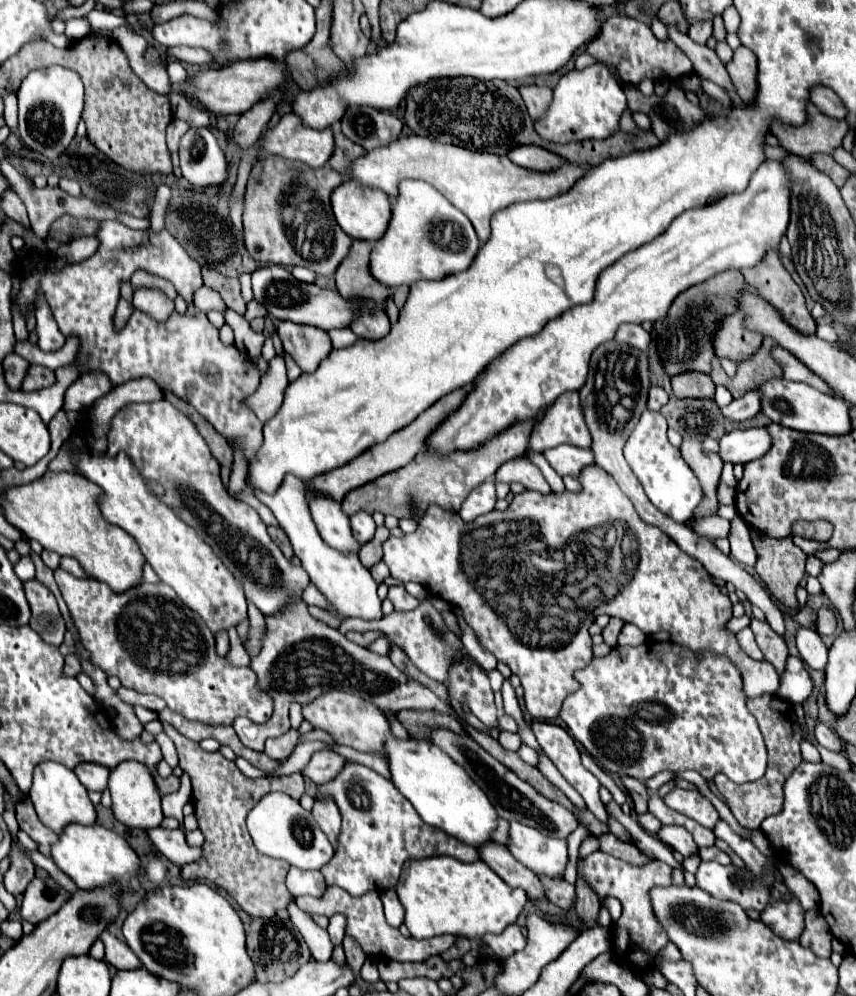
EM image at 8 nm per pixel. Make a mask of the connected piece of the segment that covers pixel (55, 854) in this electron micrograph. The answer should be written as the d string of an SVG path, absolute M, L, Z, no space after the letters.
M70 823L64 827L62 835L58 837L56 843L50 845L50 855L58 869L66 873L78 889L94 889L108 885L112 879L120 881L122 891L132 889L132 879L138 877L140 869L140 859L128 845L128 841L114 831L94 823L94 825L80 825L80 823Z

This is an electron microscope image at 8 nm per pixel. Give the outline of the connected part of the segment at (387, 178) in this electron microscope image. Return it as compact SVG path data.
M418 135L400 137L398 141L382 149L368 151L366 157L360 157L360 161L354 161L352 165L354 179L360 179L364 185L384 191L390 199L394 199L398 181L402 179L420 179L430 183L472 221L480 243L488 241L490 217L496 211L506 209L508 205L518 203L522 199L550 199L570 189L584 173L586 169L582 165L570 163L570 161L564 161L558 169L552 169L546 173L532 171L532 169L514 165L504 155L468 151L456 145L444 145Z

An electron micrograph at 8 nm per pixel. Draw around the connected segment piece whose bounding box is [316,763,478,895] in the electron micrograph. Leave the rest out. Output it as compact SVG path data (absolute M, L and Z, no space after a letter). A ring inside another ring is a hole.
M346 763L332 781L318 785L316 799L332 799L342 815L338 853L320 869L328 887L338 885L350 895L362 895L370 889L394 889L408 859L450 855L464 863L478 861L478 851L472 845L426 825L416 809L394 789L390 779L360 763Z

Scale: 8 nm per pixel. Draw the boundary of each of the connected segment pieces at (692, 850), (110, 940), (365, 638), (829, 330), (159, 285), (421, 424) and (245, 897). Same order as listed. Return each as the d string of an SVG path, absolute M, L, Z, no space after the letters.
M664 825L658 831L658 837L662 843L666 843L668 847L672 847L674 851L678 851L682 857L690 857L698 853L698 845L694 843L692 835L684 829L684 827L676 827L676 825Z
M104 931L100 939L106 945L106 957L104 959L110 965L114 965L116 969L128 969L128 967L134 969L134 967L140 967L140 959L132 953L132 949L126 943L118 941L114 935L110 935L110 931Z
M348 631L346 637L356 643L356 645L362 645L362 647L368 647L376 637L380 637L382 633L380 631L372 631L372 633L358 633L358 631Z
M820 323L818 329L816 329L816 335L818 335L820 339L828 341L828 343L836 343L836 341L840 339L838 331L836 331L832 325L828 325L828 323Z
M138 269L134 275L132 275L132 287L136 289L136 287L156 287L156 289L160 289L160 291L164 291L170 299L174 299L178 293L176 293L176 289L174 289L174 285L170 283L170 281L166 281L166 279L162 279L162 277L156 277L156 275L152 275L152 273L148 273L148 271L144 271L144 269Z
M474 383L468 385L468 387L462 387L462 389L458 389L458 391L452 391L452 393L444 395L440 401L436 401L432 407L428 407L422 415L418 415L410 425L406 425L404 429L392 433L384 443L372 445L370 449L366 449L362 455L358 455L358 457L352 459L350 463L346 463L346 465L342 465L342 467L338 467L338 469L332 469L330 473L322 473L322 475L314 477L314 479L310 481L310 485L314 485L318 491L330 493L332 497L338 497L338 501L342 501L342 497L344 497L350 489L362 487L362 485L368 483L368 481L374 481L374 479L378 479L378 477L382 477L382 475L386 475L386 473L390 473L390 471L400 469L402 465L406 465L408 461L412 461L414 455L418 455L420 451L426 449L426 439L430 437L430 433L434 433L434 431L442 425L442 421L446 419L446 415L454 413L454 411L458 409L458 405L462 405L462 401L464 401L462 397L466 397L466 393L470 393L472 387L474 387Z
M164 723L166 735L174 741L180 767L192 781L192 805L194 815L198 819L200 831L204 833L204 859L194 865L182 867L184 879L210 879L218 887L226 889L230 897L250 915L250 917L274 917L278 909L286 909L292 901L288 889L284 885L288 865L286 861L272 859L262 855L246 829L246 815L248 811L272 791L282 791L294 797L296 801L304 795L304 777L300 773L292 773L280 779L246 779L234 761L222 757L222 753L208 753L204 751L198 741L192 741L170 725Z

